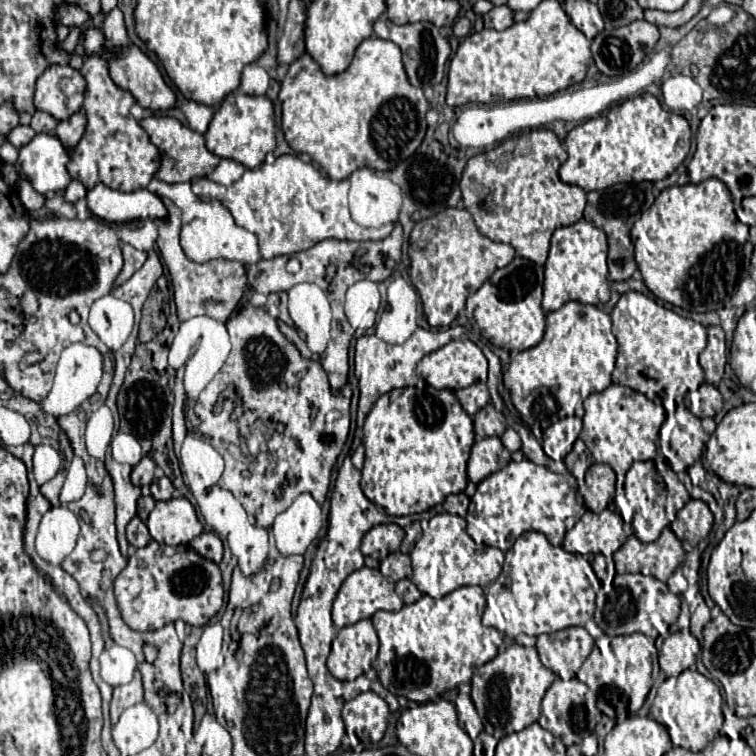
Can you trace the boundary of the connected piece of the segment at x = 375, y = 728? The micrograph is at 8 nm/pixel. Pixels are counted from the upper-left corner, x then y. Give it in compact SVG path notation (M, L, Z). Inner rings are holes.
M374 691L360 693L345 703L342 719L350 747L360 745L362 749L366 749L368 745L378 743L384 737L388 715L390 715L388 703Z

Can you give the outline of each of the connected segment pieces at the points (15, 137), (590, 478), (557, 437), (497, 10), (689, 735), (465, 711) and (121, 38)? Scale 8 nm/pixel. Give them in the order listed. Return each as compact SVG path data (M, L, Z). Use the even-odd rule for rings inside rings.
M18 125L16 129L12 129L10 131L10 135L8 135L8 141L16 147L16 149L20 149L22 145L26 145L28 141L32 141L32 137L36 135L36 131L30 127L30 125Z
M594 463L586 471L585 483L591 492L589 499L586 500L586 506L588 509L592 509L594 513L600 513L614 499L616 473L608 465Z
M582 418L560 419L543 432L542 447L548 457L561 461L572 450L583 428Z
M508 5L494 7L490 13L484 15L484 21L486 21L484 27L496 29L496 31L504 31L504 29L514 25L514 11Z
M686 669L678 677L669 677L663 682L652 704L651 716L668 729L671 742L676 747L686 747L690 751L702 751L714 737L718 737L718 731L719 735L725 735L720 689L714 681L694 669Z
M458 695L456 709L458 709L458 723L460 723L460 727L470 735L470 739L476 739L478 733L484 727L482 727L482 721L480 721L480 717L476 713L476 707L474 707L470 695Z
M112 9L106 15L102 29L106 33L106 47L108 49L128 45L128 35L126 35L126 27L124 27L124 15L122 15L120 9Z

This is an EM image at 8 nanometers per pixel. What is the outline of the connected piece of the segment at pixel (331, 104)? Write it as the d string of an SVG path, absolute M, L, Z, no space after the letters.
M378 37L362 41L350 67L338 75L324 75L318 63L304 53L290 65L278 99L282 101L282 129L288 145L296 153L310 153L312 161L318 163L332 179L348 179L350 173L360 167L386 171L408 159L424 139L426 111L430 109L422 89L410 85L406 77L400 47Z

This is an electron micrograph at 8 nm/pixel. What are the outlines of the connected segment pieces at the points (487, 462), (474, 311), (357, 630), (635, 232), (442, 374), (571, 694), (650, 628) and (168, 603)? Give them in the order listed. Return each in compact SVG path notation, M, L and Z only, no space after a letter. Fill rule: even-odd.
M498 437L478 439L472 445L467 464L467 476L472 483L480 483L488 475L500 471L510 463L510 451L502 445Z
M516 257L504 269L494 271L494 275L467 298L461 314L465 315L494 347L502 347L506 351L530 349L542 341L546 327L546 313L542 311L542 283L544 267L524 257Z
M370 619L342 627L332 641L328 669L336 679L352 681L372 668L378 655L378 635Z
M720 179L664 189L632 227L634 259L646 287L658 299L692 313L722 309L732 299L746 243L748 227L738 221L732 195Z
M460 337L460 339L450 341L444 347L440 347L438 351L432 351L426 357L422 357L422 361L416 367L416 373L420 377L424 377L426 383L432 385L434 389L458 391L458 389L464 389L466 385L472 385L474 381L486 379L488 374L488 361L484 357L484 353L480 351L478 345L474 345L468 337Z
M558 677L542 699L538 723L554 737L562 739L566 747L582 743L584 733L588 731L586 691L588 687L578 679L564 681Z
M626 573L616 575L610 587L602 587L598 591L594 621L608 637L632 633L644 633L648 637L658 635L666 637L668 627L678 619L678 613L680 613L680 599L678 595L668 591L666 583L654 577L646 577L642 573Z
M152 539L128 557L128 565L114 579L114 595L124 621L136 631L154 631L178 619L202 627L222 607L222 573L214 561L204 559L190 545L164 545Z

